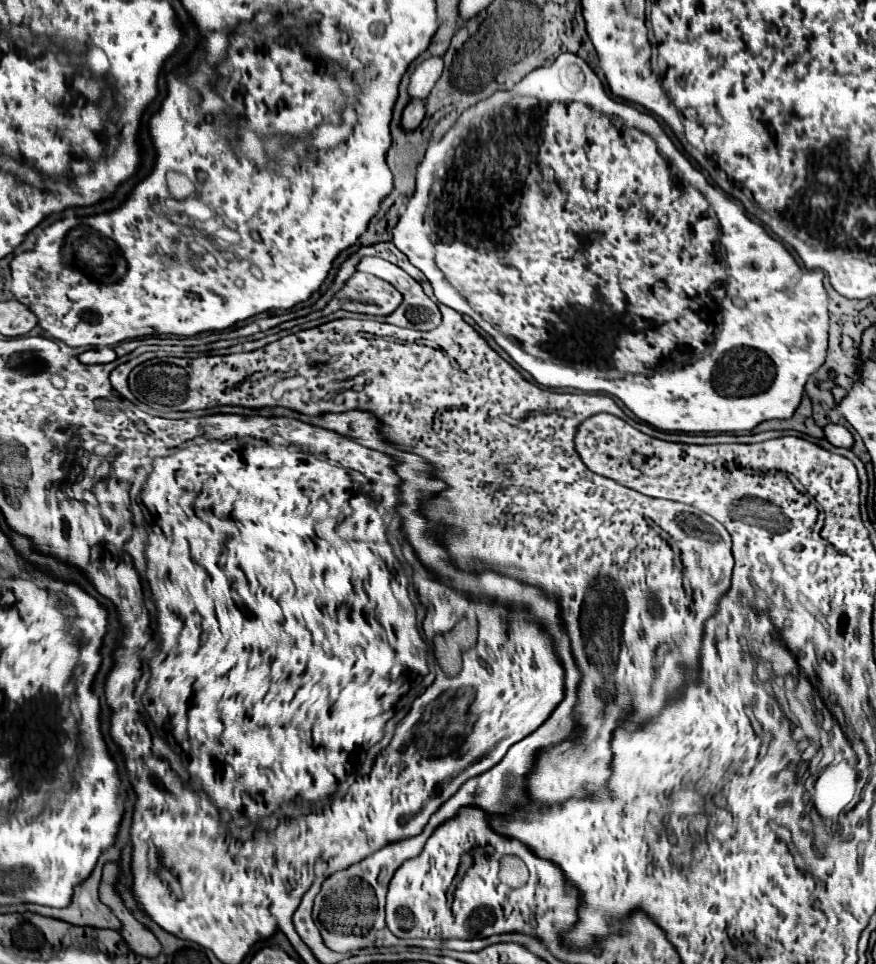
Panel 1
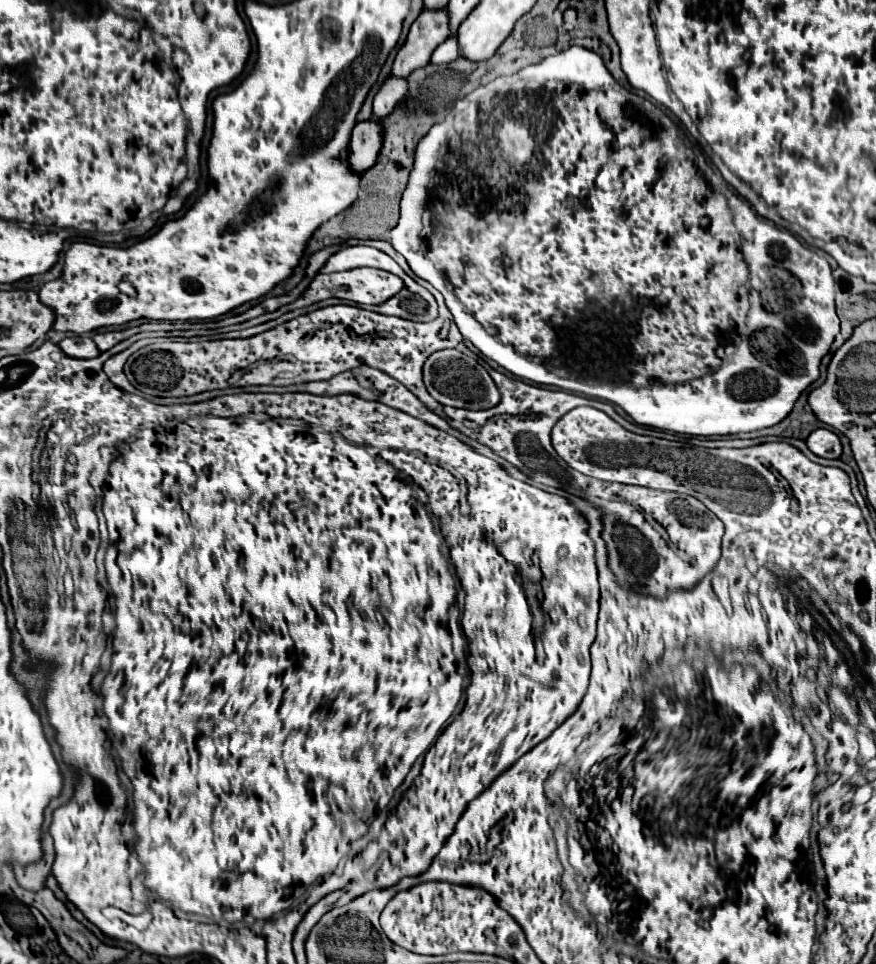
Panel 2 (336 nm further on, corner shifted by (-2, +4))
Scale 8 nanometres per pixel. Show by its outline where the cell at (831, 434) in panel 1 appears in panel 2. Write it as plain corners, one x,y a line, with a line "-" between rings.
828,428
814,430
806,438
806,444
816,456
822,456
822,458
840,458
840,454
842,454
842,444
840,444
838,434

